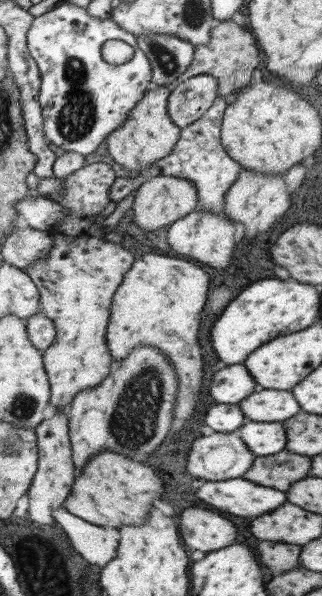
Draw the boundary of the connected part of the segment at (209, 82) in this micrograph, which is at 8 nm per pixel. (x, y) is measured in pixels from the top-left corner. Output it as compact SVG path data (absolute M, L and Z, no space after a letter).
M195 75L177 83L165 105L171 122L179 129L203 116L217 98L217 83L210 75Z

